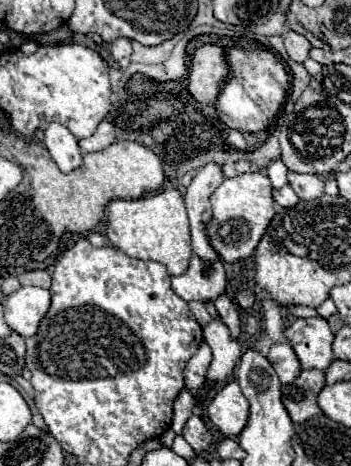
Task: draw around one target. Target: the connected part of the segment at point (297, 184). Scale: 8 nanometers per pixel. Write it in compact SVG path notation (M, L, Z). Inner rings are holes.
M289 172L289 186L295 190L295 194L301 200L315 200L323 194L323 178L317 174L297 174L297 172Z

